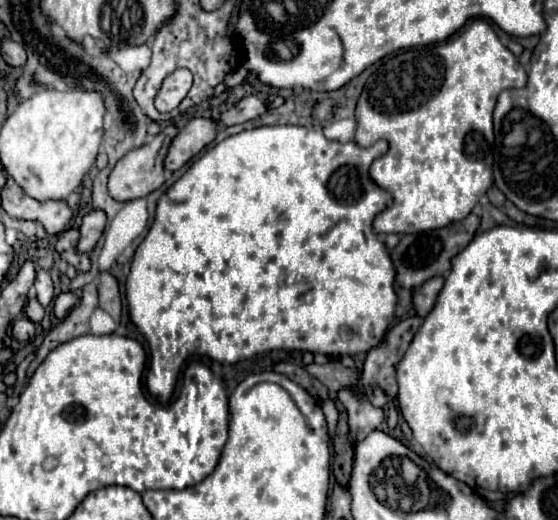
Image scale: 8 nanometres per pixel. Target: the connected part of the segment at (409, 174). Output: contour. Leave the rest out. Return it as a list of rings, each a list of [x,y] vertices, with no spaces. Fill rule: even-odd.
[[[473,19],[459,35],[451,37],[449,41],[443,41],[443,43],[435,43],[435,45],[423,45],[423,47],[413,47],[413,49],[405,49],[405,51],[399,51],[385,57],[377,69],[369,75],[365,87],[363,87],[363,93],[357,101],[357,133],[355,133],[355,143],[359,147],[371,147],[375,141],[379,139],[387,139],[389,141],[389,151],[375,159],[373,165],[371,165],[371,177],[373,181],[389,191],[393,195],[393,207],[389,207],[387,211],[379,213],[373,221],[373,229],[375,233],[421,233],[421,231],[429,231],[429,229],[439,229],[439,227],[445,227],[453,221],[461,221],[465,219],[471,209],[479,203],[481,195],[491,187],[493,183],[493,171],[491,171],[491,165],[493,165],[493,155],[491,155],[491,147],[493,147],[493,109],[495,109],[495,103],[497,103],[497,97],[503,89],[521,89],[523,85],[527,84],[527,73],[525,71],[519,71],[519,59],[505,47],[501,45],[499,37],[495,35],[493,27],[485,21],[485,19]]]

